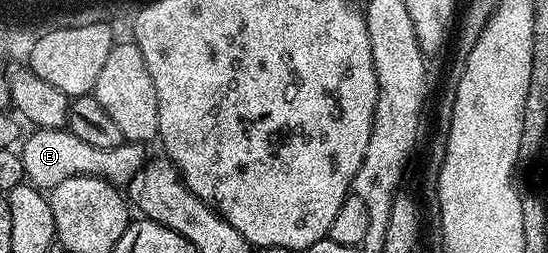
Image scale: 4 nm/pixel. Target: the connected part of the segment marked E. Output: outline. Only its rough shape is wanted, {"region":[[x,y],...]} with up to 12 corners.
{"region":[[35,129],[23,175],[49,191],[64,179],[126,186],[149,160],[138,141],[92,147],[71,130]]}

